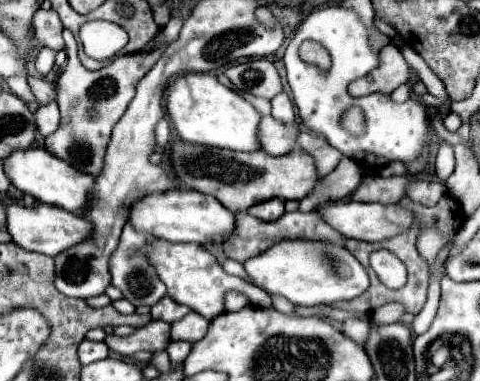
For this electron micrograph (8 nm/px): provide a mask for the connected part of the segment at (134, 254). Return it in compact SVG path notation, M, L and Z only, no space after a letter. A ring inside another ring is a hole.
M127 222L123 226L123 234L121 234L121 240L119 240L119 246L117 250L111 254L111 260L109 260L109 272L111 272L111 284L115 288L119 288L123 292L123 296L133 304L133 306L141 306L141 304L147 304L147 306L153 306L157 304L167 288L165 284L161 282L161 278L157 276L155 268L147 262L145 254L143 254L143 248L147 244L149 236L147 234L141 234L141 232L135 232L133 226Z

